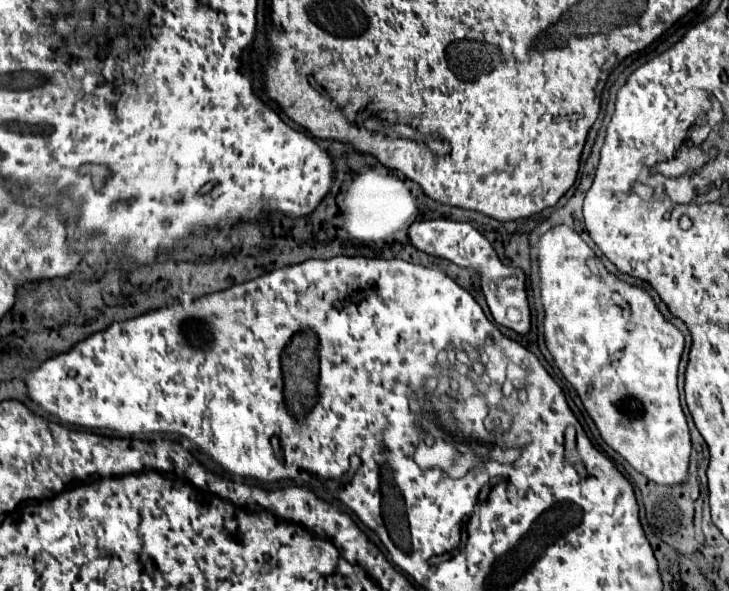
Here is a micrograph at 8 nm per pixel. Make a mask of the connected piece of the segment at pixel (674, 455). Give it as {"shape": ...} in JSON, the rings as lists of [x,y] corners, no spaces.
{"shape":[[[554,225],[550,231],[540,235],[538,265],[546,347],[562,375],[576,389],[588,415],[598,427],[600,437],[646,479],[666,487],[684,485],[688,481],[692,451],[686,415],[680,407],[676,389],[684,335],[658,311],[646,289],[628,285],[606,271],[594,251],[568,225]]]}

